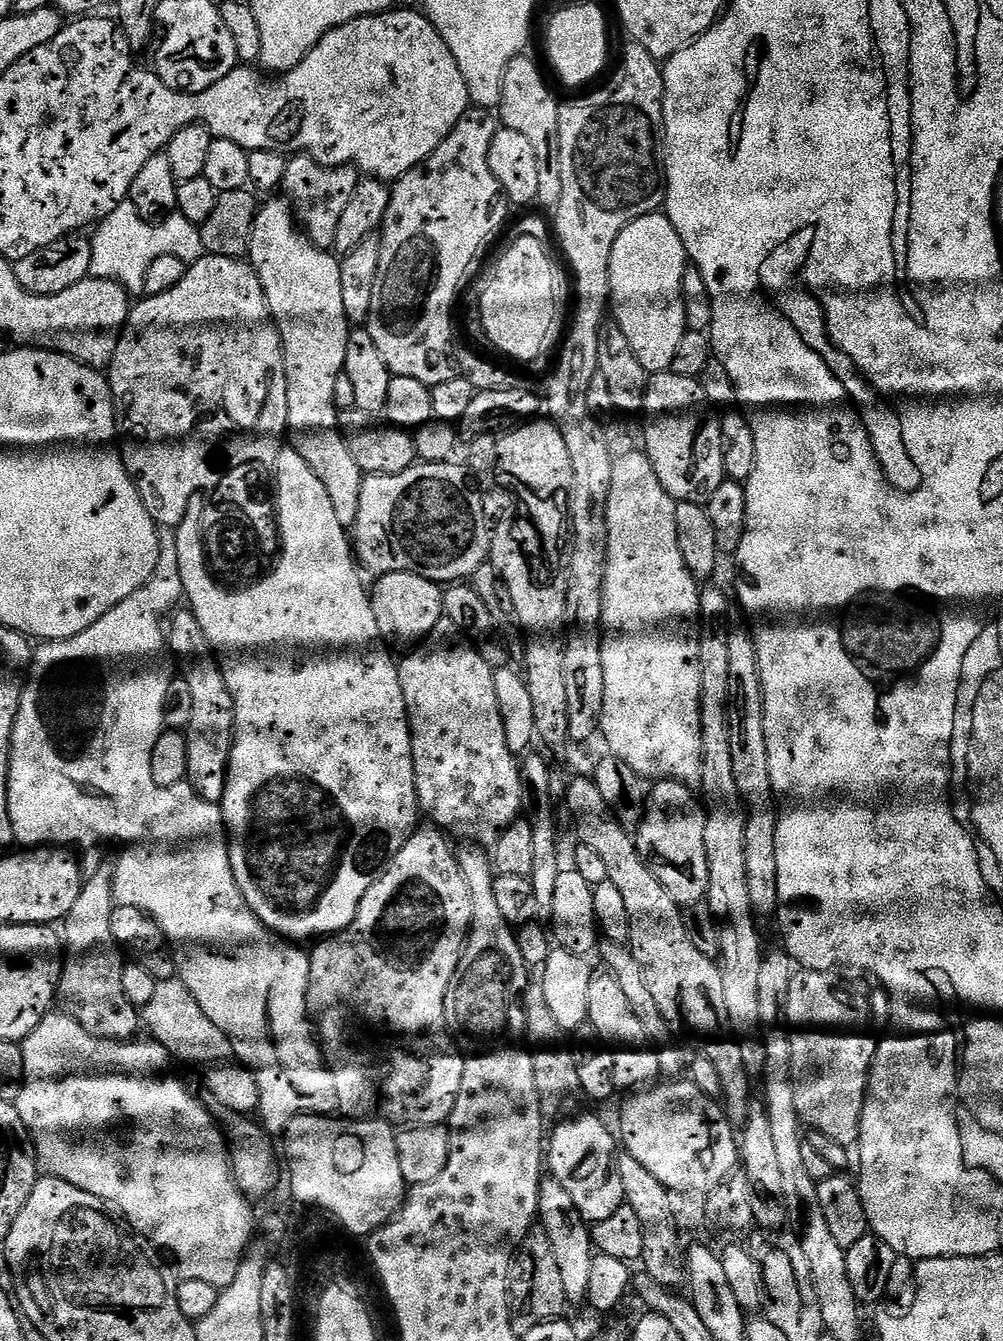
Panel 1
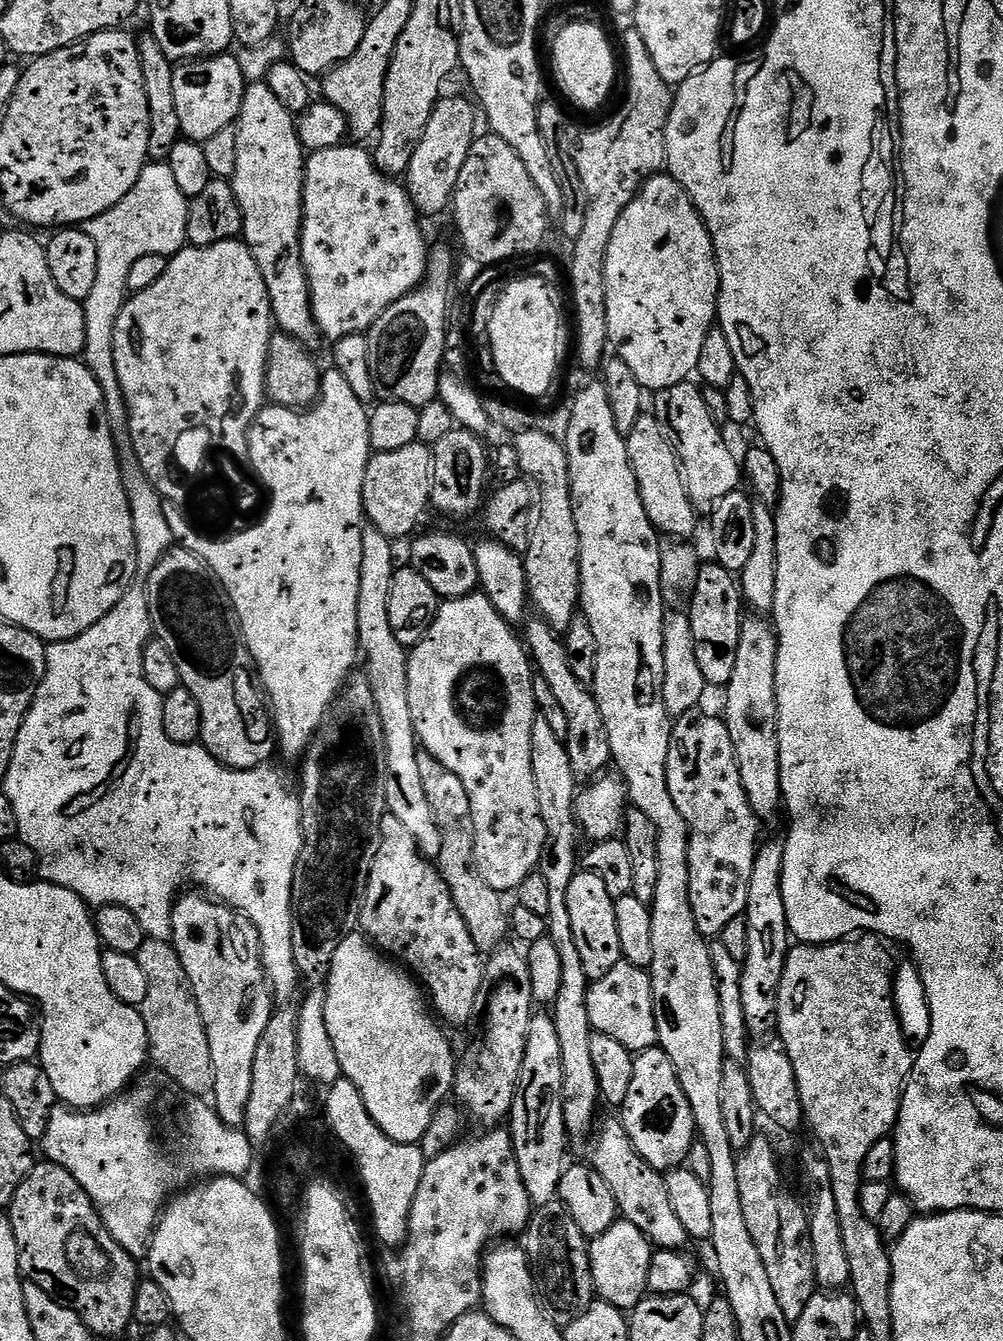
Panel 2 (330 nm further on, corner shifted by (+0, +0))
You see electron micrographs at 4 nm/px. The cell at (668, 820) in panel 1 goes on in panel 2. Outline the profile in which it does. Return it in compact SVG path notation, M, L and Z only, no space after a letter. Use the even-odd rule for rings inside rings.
M700 711L675 717L666 782L670 798L688 827L690 910L694 910L694 922L698 922L701 934L716 938L729 922L744 914L761 825L746 798L746 790L742 790L742 774L738 774L730 730L719 715L707 716Z

